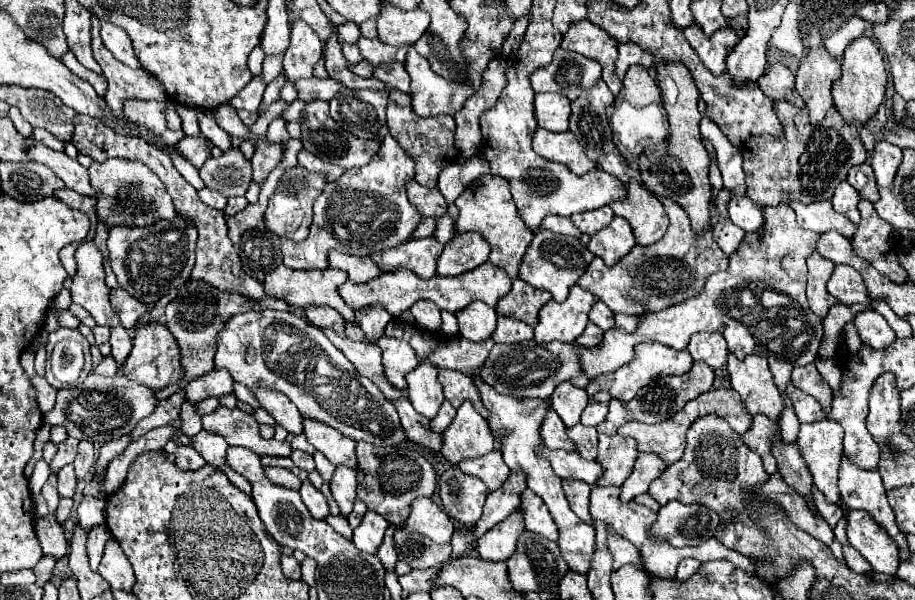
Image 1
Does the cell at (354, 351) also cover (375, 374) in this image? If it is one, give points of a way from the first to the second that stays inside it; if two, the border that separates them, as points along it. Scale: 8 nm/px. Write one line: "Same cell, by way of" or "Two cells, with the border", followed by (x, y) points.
Same cell, by way of (369, 360)

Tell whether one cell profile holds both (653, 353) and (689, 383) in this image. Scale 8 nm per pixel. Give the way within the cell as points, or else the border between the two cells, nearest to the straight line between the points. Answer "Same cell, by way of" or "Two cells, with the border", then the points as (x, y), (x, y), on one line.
Two cells, with the border (612, 398), (630, 401), (643, 387), (650, 385), (658, 378), (685, 375), (685, 373), (688, 373), (693, 368), (694, 362)

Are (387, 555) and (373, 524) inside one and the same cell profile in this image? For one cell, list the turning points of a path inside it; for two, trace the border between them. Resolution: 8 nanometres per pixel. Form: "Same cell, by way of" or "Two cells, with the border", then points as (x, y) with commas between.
Two cells, with the border (377, 556), (379, 547), (381, 547), (381, 545), (383, 544), (385, 533), (387, 532), (387, 529), (390, 527), (390, 524)

